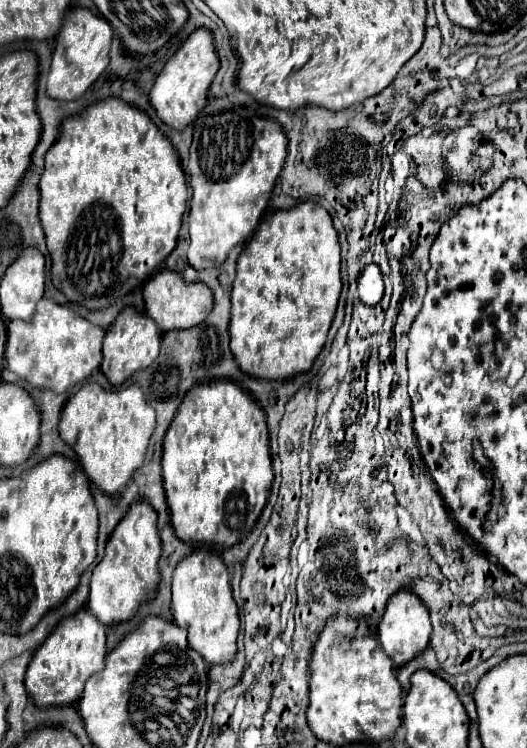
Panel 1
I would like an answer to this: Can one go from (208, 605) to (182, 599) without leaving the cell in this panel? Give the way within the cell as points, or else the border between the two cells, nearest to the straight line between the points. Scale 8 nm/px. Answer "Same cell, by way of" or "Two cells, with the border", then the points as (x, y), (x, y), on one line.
Same cell, by way of (191, 597)

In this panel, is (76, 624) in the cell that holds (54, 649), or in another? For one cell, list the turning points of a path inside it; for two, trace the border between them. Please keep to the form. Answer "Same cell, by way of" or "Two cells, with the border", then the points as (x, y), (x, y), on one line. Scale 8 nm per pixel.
Same cell, by way of (57, 633)

